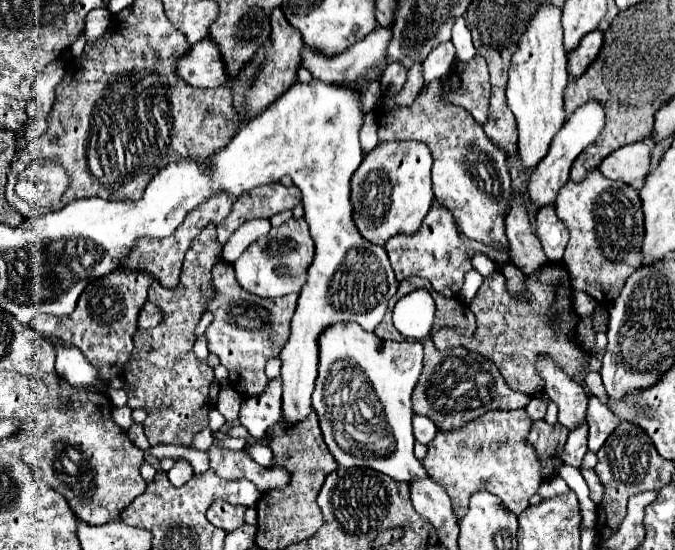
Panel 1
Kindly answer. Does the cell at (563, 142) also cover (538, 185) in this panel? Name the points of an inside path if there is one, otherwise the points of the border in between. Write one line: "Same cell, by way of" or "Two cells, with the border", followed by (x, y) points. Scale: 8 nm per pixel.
Same cell, by way of (544, 170)

